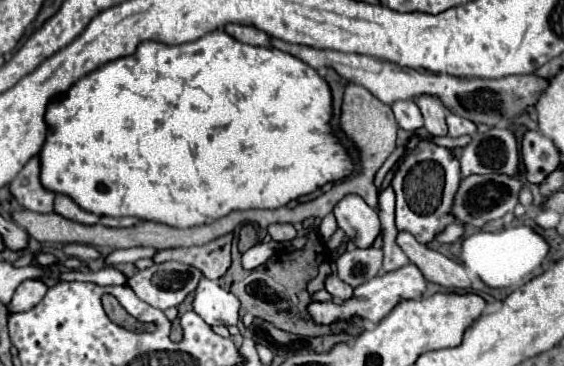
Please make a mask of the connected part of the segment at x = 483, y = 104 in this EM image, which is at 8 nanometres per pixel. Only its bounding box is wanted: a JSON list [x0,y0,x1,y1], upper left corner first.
[271,38,545,126]

